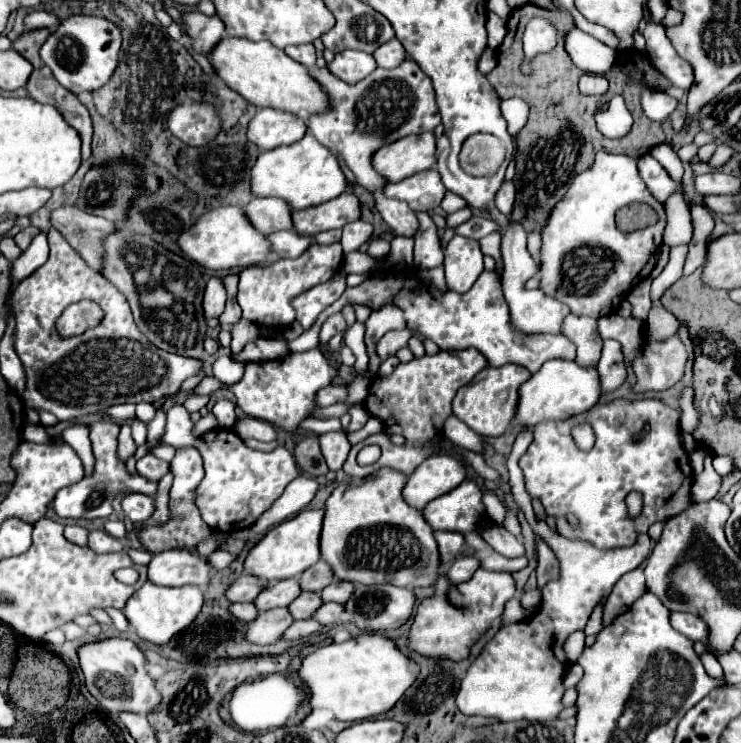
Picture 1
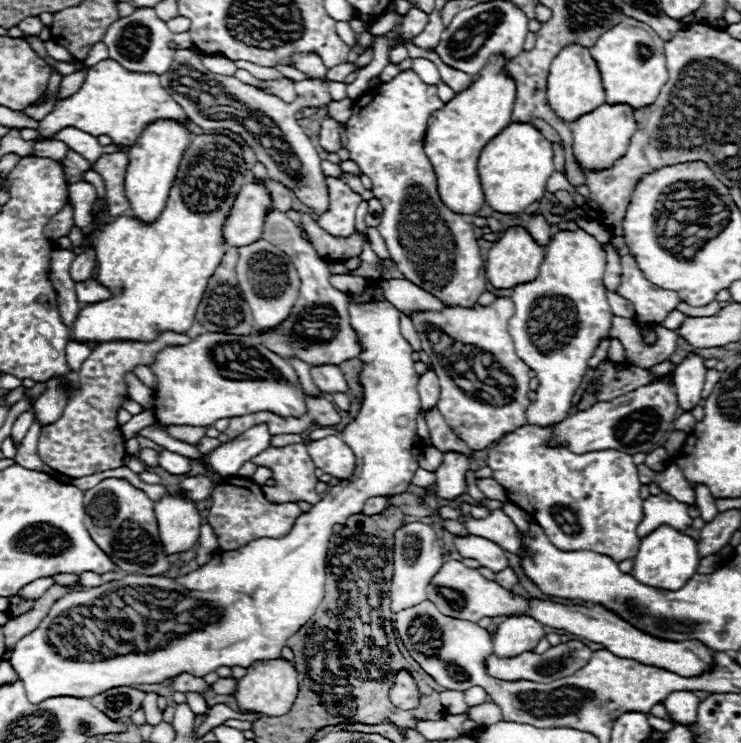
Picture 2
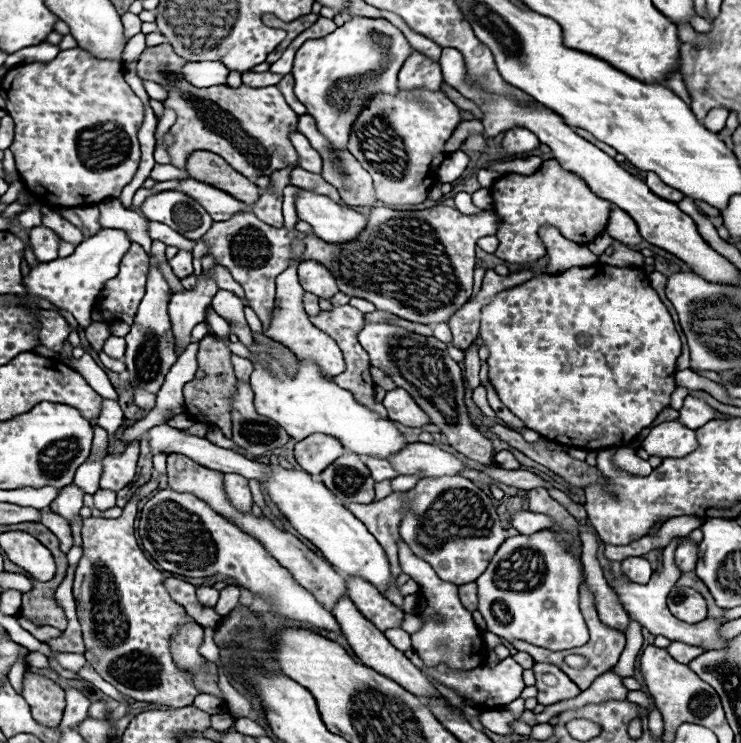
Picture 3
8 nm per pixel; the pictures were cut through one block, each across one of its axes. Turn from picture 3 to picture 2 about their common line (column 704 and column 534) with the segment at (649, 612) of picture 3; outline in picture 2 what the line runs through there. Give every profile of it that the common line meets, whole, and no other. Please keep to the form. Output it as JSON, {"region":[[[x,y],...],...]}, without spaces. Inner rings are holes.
{"region":[[[508,616],[496,630],[494,654],[498,658],[514,658],[536,648],[544,636],[544,628],[530,616]]]}

